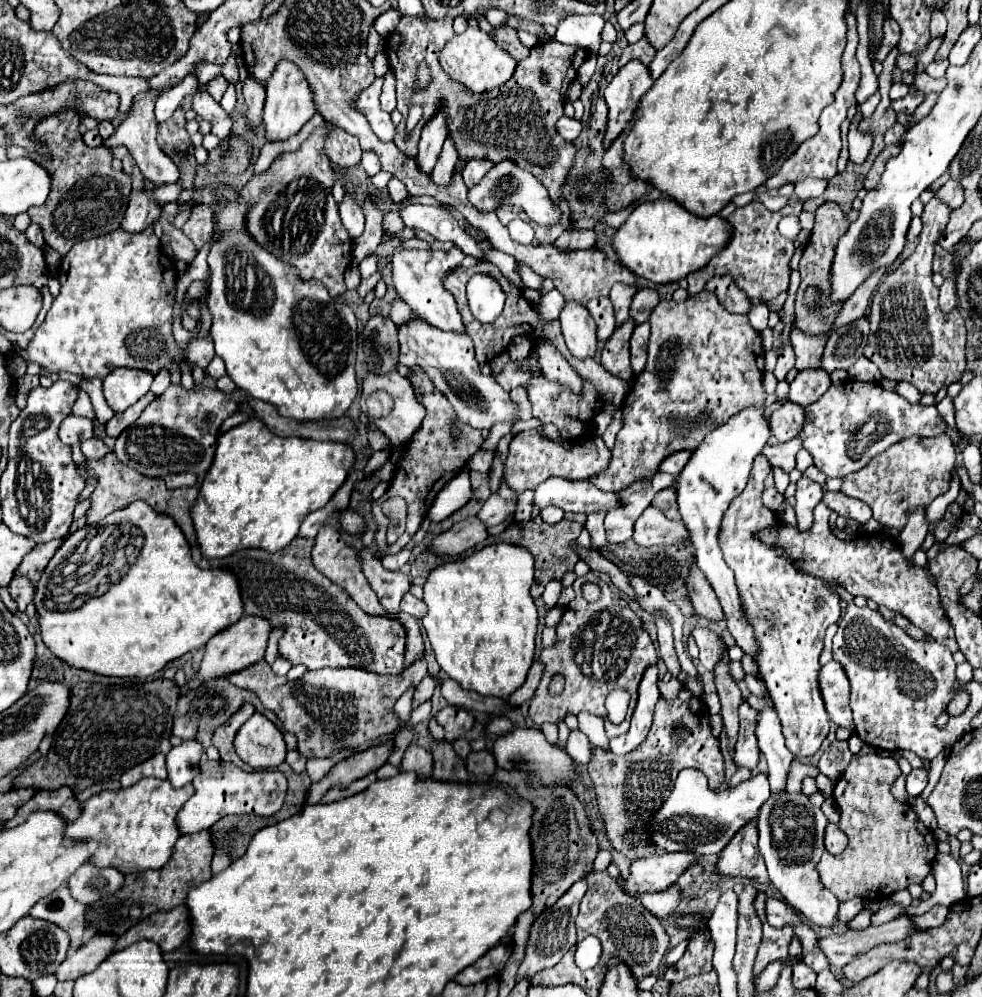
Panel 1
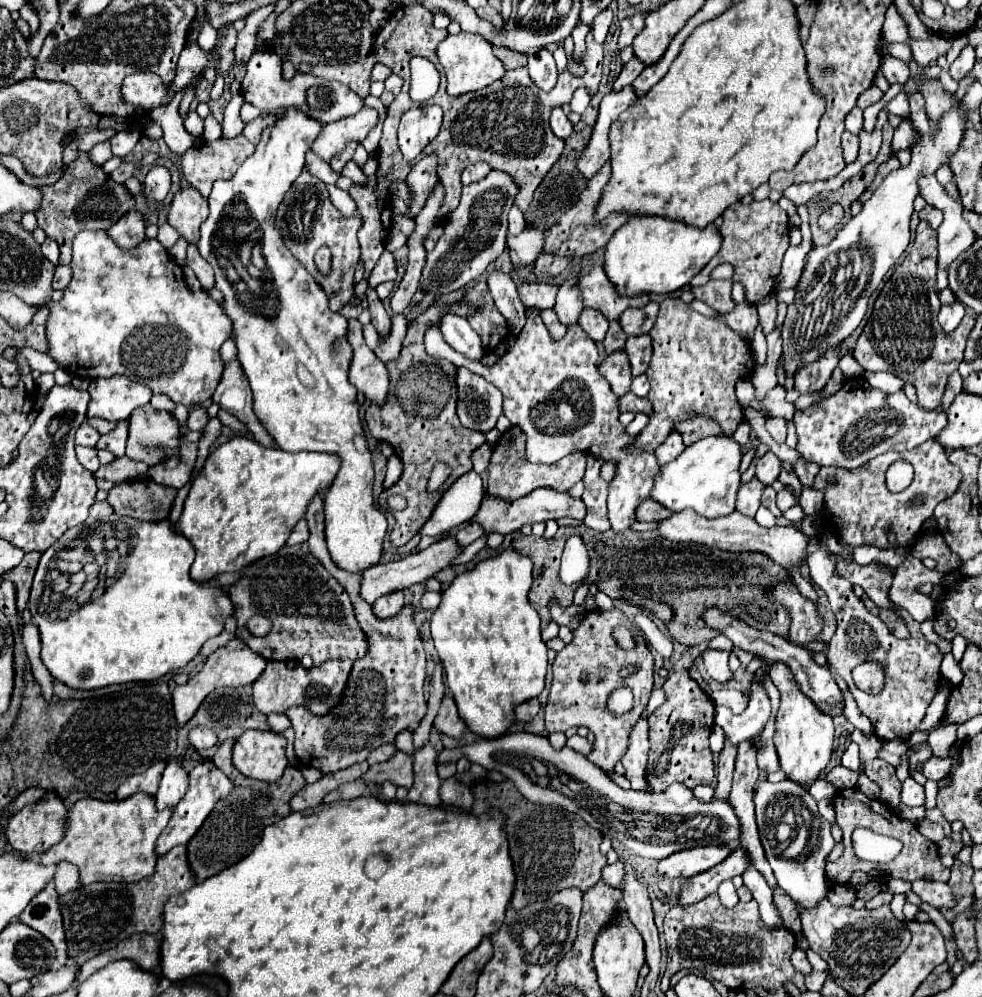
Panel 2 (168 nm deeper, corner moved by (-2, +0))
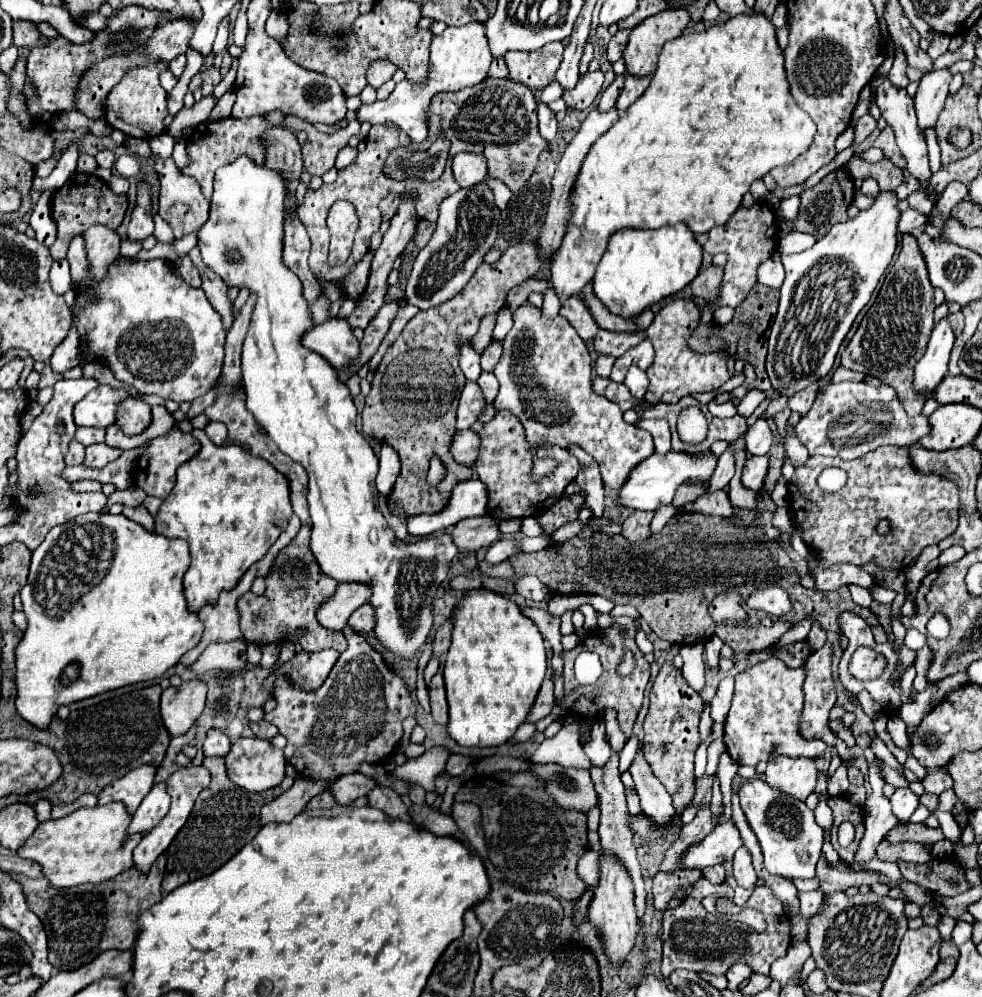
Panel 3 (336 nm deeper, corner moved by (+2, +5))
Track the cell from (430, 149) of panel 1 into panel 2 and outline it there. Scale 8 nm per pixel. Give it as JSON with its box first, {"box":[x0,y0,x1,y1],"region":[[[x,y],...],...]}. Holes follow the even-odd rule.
{"box":[405,154,437,218],"region":[[[427,154],[425,158],[421,158],[413,170],[409,172],[407,180],[405,180],[411,188],[413,194],[413,204],[411,204],[411,216],[415,218],[419,214],[419,210],[425,204],[425,198],[431,194],[433,186],[437,184],[437,158],[435,154]]]}

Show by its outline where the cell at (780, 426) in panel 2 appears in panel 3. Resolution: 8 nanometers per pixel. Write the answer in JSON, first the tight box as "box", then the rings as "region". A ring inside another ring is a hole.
{"box":[745,417,773,455],"region":[[[761,417],[757,419],[755,425],[751,425],[745,433],[745,449],[749,455],[767,455],[769,447],[773,443],[773,435],[771,429],[767,425],[767,421]]]}

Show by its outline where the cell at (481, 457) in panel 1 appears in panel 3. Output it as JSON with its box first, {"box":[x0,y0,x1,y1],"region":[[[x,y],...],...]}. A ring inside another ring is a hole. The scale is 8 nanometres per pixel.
{"box":[451,429,479,465],"region":[[[465,429],[465,431],[455,431],[455,437],[451,441],[451,455],[457,463],[461,465],[473,465],[477,455],[479,455],[479,437],[477,433]]]}

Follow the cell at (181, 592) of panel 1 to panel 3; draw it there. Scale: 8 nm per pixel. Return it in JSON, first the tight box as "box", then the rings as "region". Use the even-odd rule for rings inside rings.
{"box":[15,513,203,729],"region":[[[91,513],[87,521],[79,515],[65,525],[57,525],[65,527],[57,543],[61,547],[59,573],[75,569],[75,545],[81,545],[89,557],[83,565],[77,565],[77,571],[87,571],[81,575],[97,573],[97,587],[73,601],[71,609],[67,613],[63,609],[59,617],[55,599],[47,597],[45,589],[31,589],[31,581],[35,581],[31,563],[28,583],[20,591],[27,629],[15,647],[15,707],[37,729],[51,725],[59,705],[71,705],[125,685],[161,677],[181,655],[199,643],[203,633],[203,623],[195,613],[187,611],[183,595],[183,575],[189,569],[187,541],[145,531],[124,515]]]}

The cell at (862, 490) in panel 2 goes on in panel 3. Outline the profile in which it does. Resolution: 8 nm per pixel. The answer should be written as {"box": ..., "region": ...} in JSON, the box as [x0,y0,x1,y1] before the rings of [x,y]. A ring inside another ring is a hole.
{"box":[787,447,959,571],"region":[[[879,447],[853,461],[819,455],[809,457],[805,465],[795,467],[787,489],[795,527],[801,531],[805,545],[823,561],[821,569],[839,563],[863,567],[875,561],[881,569],[907,571],[925,547],[937,545],[957,529],[959,491],[955,483],[945,477],[917,473],[911,467],[907,447]],[[825,467],[839,467],[847,473],[847,483],[835,493],[827,493],[817,485],[817,477]],[[881,519],[889,521],[891,531],[887,535],[877,533]]]}

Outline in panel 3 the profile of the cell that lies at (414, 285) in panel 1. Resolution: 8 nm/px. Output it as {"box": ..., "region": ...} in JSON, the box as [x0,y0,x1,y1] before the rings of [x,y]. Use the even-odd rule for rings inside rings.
{"box":[459,343,481,381],"region":[[[471,343],[461,345],[459,353],[459,365],[467,377],[467,381],[477,381],[481,375],[481,365],[479,365],[479,355],[473,351]]]}

